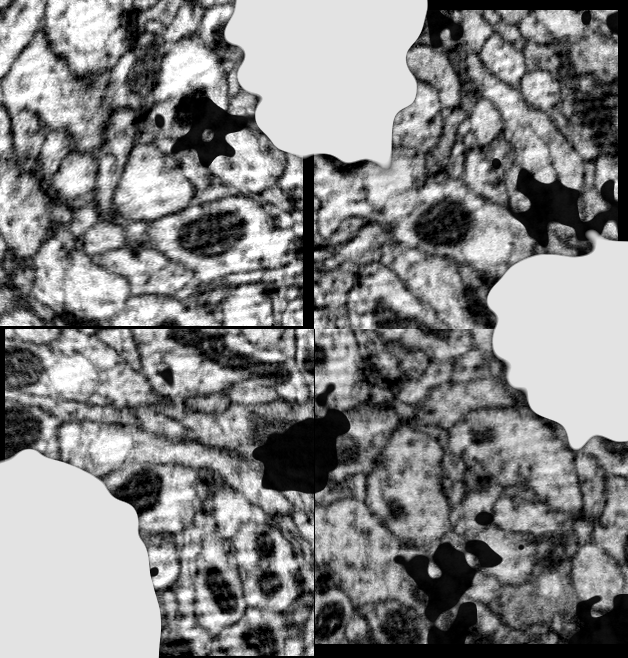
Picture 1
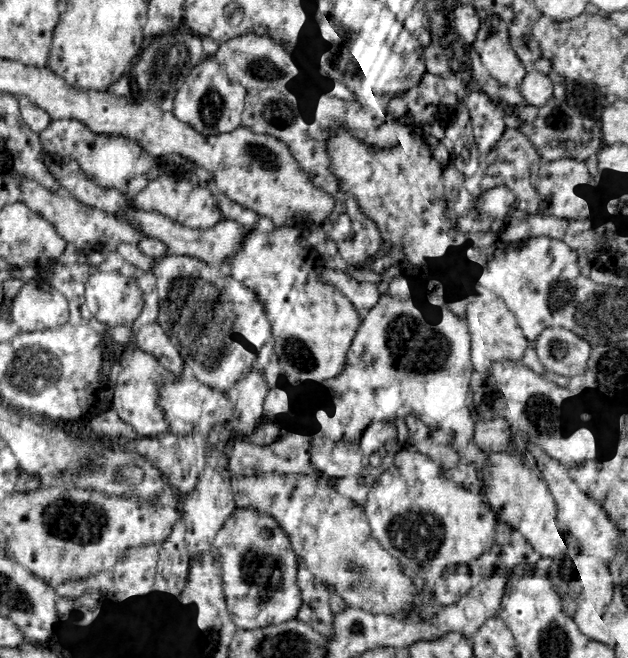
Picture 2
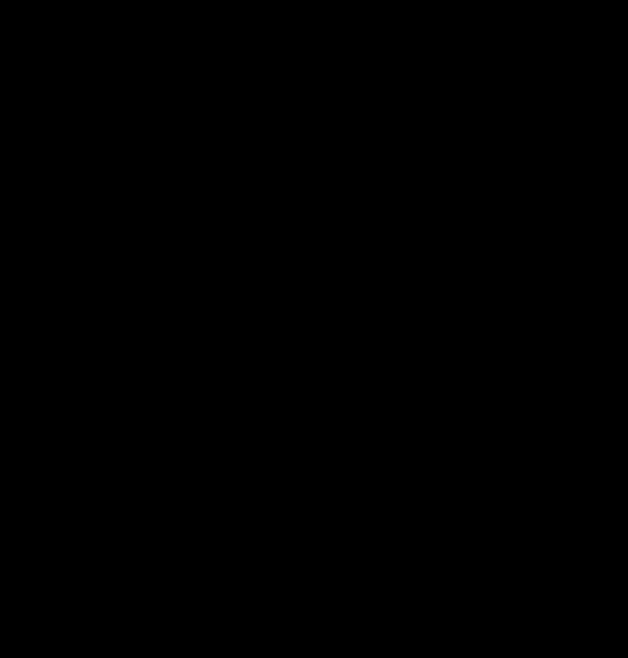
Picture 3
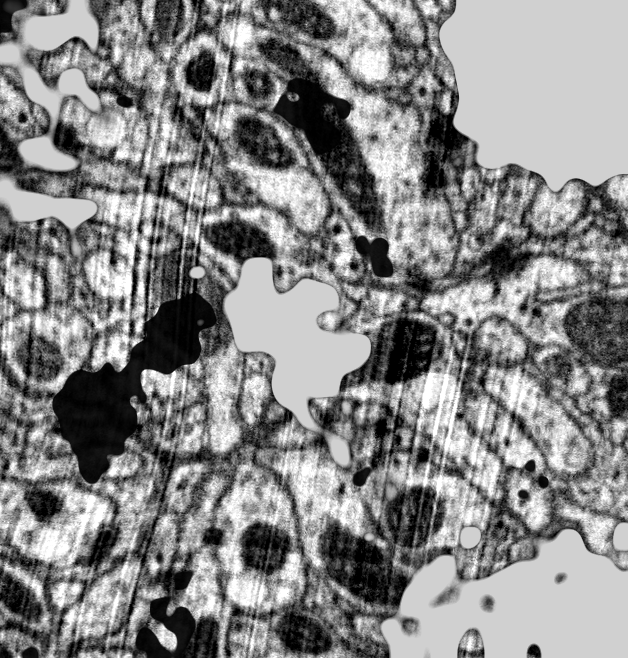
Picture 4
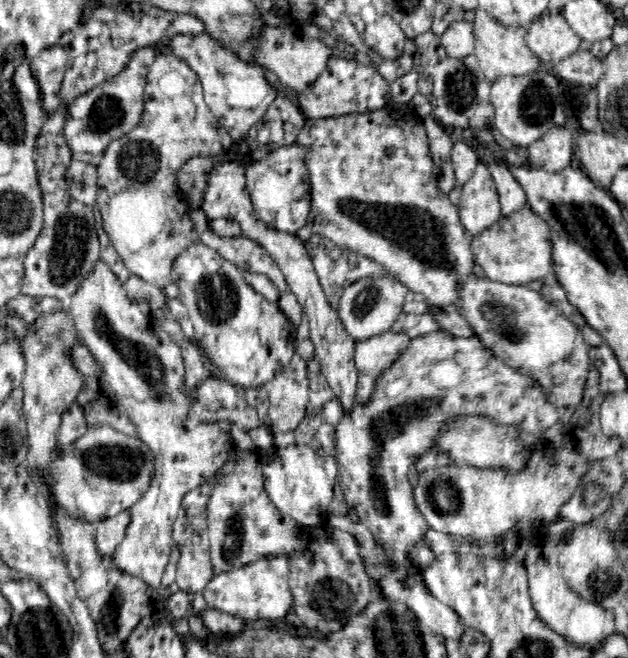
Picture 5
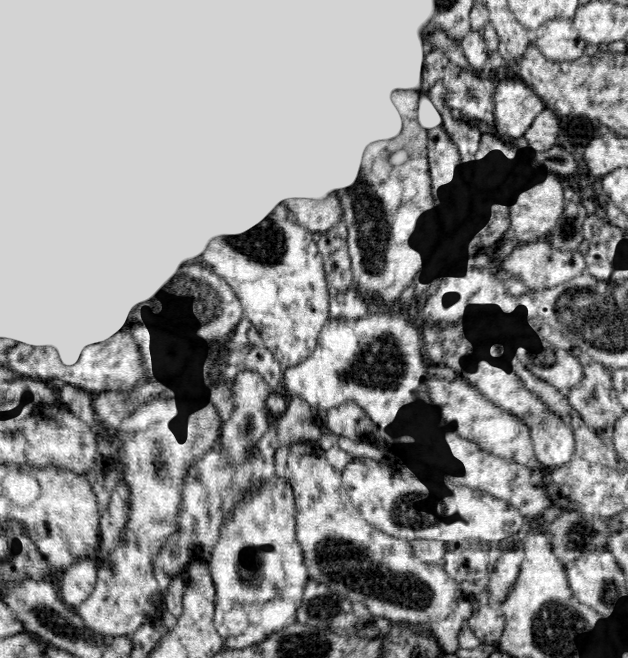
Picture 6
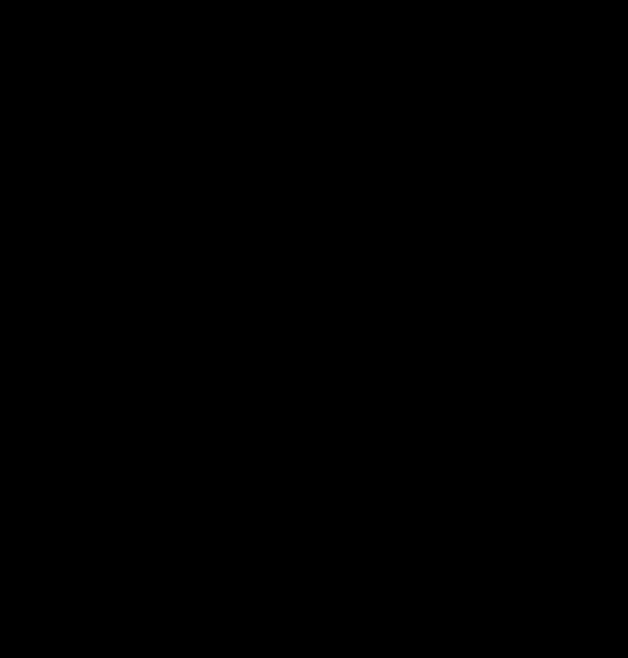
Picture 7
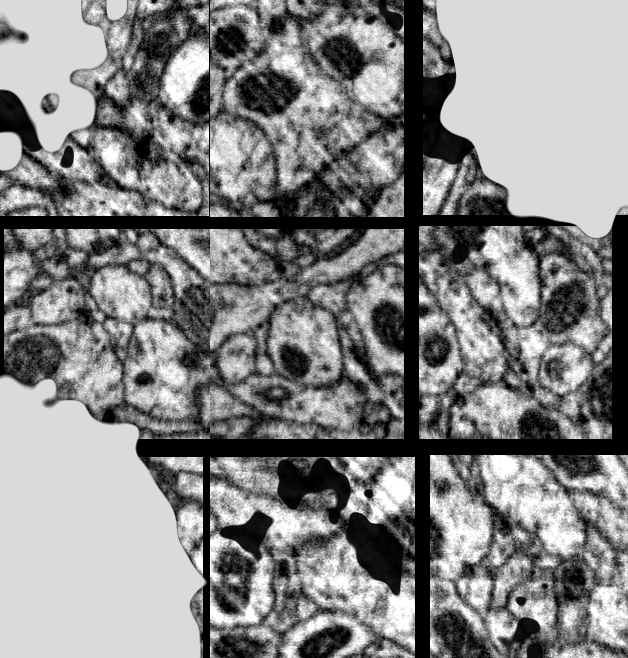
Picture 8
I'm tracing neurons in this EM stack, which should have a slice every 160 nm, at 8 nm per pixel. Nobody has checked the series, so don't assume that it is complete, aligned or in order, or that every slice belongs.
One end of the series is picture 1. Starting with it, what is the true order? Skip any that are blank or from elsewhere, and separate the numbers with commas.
1, 8, 2, 4, 6, 5

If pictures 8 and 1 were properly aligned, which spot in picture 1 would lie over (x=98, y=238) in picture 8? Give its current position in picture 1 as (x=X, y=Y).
(x=38, y=243)

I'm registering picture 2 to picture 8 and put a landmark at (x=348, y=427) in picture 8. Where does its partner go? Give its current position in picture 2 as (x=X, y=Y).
(x=363, y=439)

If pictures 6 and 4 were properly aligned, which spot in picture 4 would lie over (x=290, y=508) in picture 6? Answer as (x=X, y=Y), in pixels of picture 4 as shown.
(x=299, y=497)

